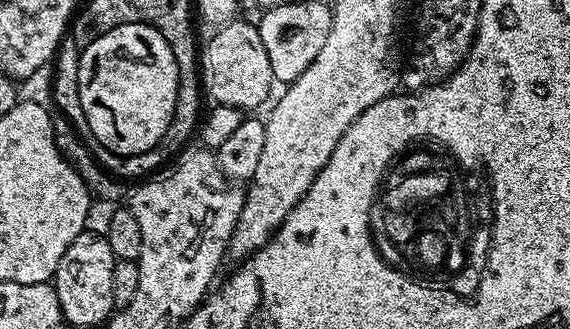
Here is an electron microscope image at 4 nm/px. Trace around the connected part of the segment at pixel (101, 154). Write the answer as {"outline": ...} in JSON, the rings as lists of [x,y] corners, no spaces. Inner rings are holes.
{"outline":[[[192,60],[192,64],[188,64],[188,68],[181,68],[179,70],[178,97],[175,99],[175,112],[171,118],[171,126],[167,128],[167,132],[163,136],[161,143],[156,145],[155,148],[151,148],[150,151],[138,155],[122,156],[114,154],[113,151],[102,146],[98,139],[94,138],[94,134],[91,133],[87,121],[84,122],[84,132],[79,134],[80,140],[87,146],[92,156],[98,161],[104,171],[111,173],[112,176],[121,181],[132,180],[134,178],[140,180],[153,173],[150,171],[160,167],[171,156],[172,152],[180,149],[185,144],[191,134],[193,136],[200,122],[202,102],[204,103],[202,81],[199,76],[199,64]]]}

